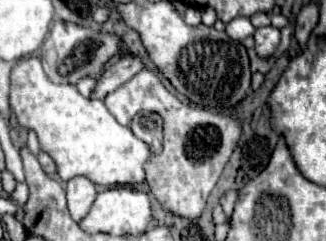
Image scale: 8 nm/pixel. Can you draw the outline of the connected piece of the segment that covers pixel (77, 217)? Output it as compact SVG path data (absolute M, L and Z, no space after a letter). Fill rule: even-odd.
M77 176L67 182L67 204L69 204L69 214L75 222L81 222L81 218L89 214L95 198L97 198L97 190L91 180Z

